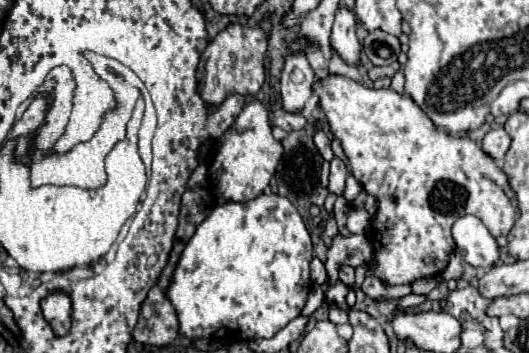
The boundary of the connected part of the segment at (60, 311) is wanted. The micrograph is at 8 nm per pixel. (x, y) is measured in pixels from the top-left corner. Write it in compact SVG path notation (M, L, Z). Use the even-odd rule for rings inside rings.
M52 292L42 300L42 306L50 306L50 326L56 336L64 336L70 330L70 298L64 292Z

